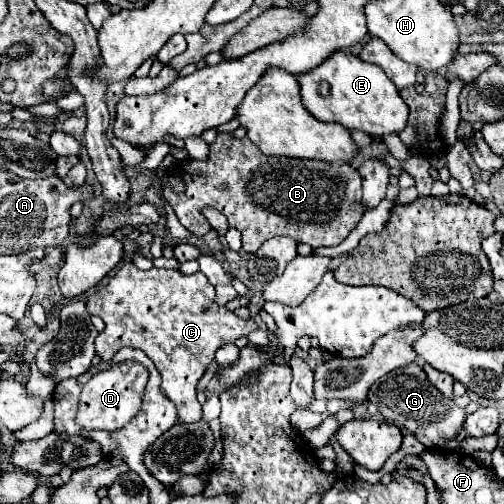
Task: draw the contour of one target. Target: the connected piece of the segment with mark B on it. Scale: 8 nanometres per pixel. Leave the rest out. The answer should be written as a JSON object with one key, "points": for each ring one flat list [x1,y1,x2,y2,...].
{"points":[[219,133,217,139,209,145,209,157,205,161,199,159,187,159,181,163,175,163,175,167,169,171,171,175,179,177,185,185,185,191,177,193,173,185,163,185,163,197,169,201,173,211,177,213,179,223,195,233,197,237,203,237,207,231,211,231,209,221,203,215,205,207,213,207,219,213,223,213,229,221,229,227,237,229,243,235,243,251,255,253,267,239,277,235,293,237,297,243,307,243,313,249,319,245,339,245,349,231,359,223,363,217,363,205,361,205,361,175,351,165,335,165,329,167,327,163,315,163,305,159,275,159,267,157,255,147,247,137,237,139,231,133]]}

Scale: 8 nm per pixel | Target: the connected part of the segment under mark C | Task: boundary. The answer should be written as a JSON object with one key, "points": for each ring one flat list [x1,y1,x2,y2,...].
{"points":[[125,263,103,289,87,299,87,311,105,321,105,329,95,339,101,359,107,359,109,347,125,345,137,347,153,359,161,373,161,393,177,407,179,423,201,419,195,387,207,365,215,359,215,351,257,329,257,323,239,319,227,307,215,303,215,287,203,273,185,275,179,269,141,271,133,263]]}

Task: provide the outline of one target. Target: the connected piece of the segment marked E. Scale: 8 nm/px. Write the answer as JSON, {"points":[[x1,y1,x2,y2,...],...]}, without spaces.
{"points":[[339,51,339,55,331,55,323,67,315,67,315,71,299,75,297,79,301,83,301,99,305,109,323,123,339,123,349,131,361,129,373,137,399,133,407,127,409,107,401,99,397,87,381,67,363,63,355,55]]}

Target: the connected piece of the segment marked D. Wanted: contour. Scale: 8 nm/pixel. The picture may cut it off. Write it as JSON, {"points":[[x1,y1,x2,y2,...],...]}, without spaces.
{"points":[[135,361,115,363,109,369,95,373,79,395,76,422,83,429,115,431,115,429,123,427,123,423,131,421,139,413,141,395,143,395,143,387,147,383,147,377,149,377,147,369]]}

